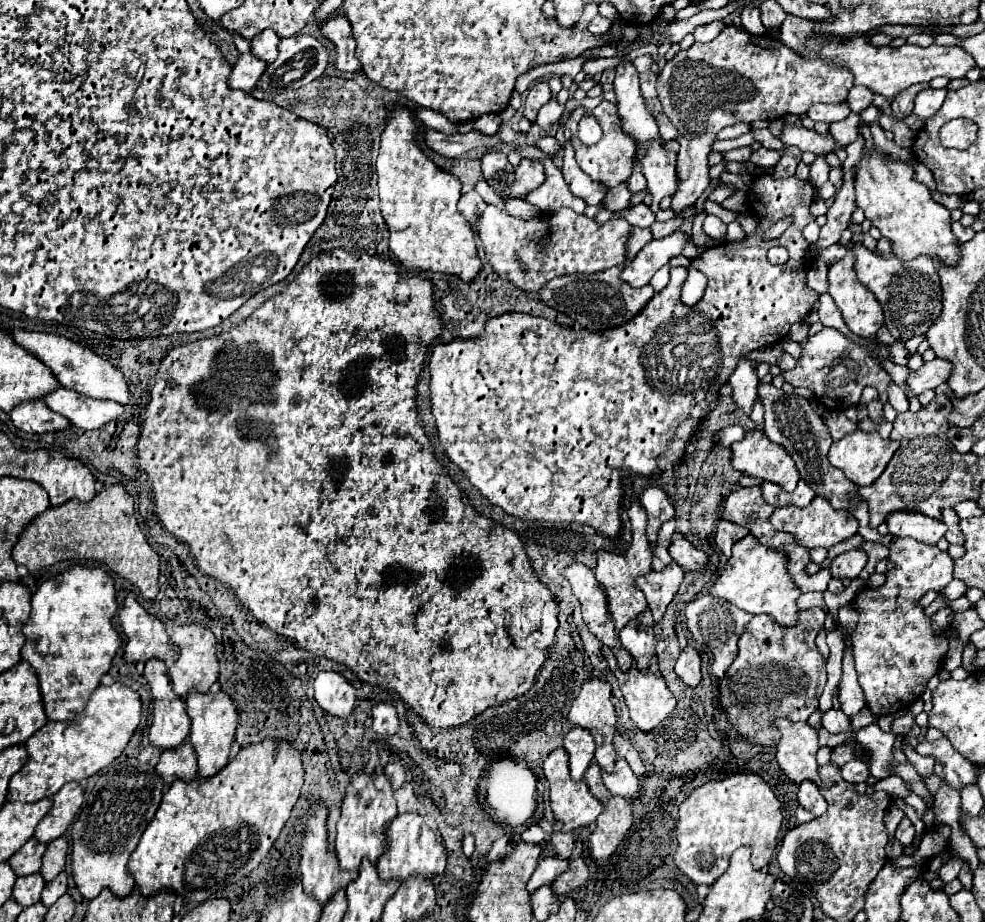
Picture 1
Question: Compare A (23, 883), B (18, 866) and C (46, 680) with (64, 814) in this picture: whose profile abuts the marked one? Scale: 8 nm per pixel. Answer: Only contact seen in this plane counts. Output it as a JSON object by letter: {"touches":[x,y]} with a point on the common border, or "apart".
{"A":"apart","B":{"touches":[39,840]},"C":"apart"}

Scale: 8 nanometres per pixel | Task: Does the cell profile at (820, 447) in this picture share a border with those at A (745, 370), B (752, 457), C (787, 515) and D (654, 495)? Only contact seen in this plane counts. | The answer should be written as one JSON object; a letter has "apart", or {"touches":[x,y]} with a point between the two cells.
{"A":{"touches":[757,389]},"B":{"touches":[786,452]},"C":{"touches":[830,502]},"D":"apart"}

